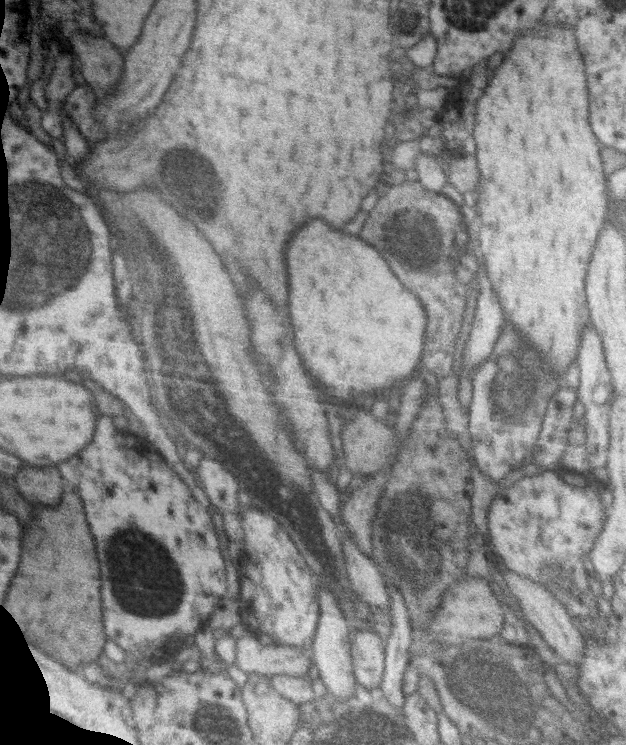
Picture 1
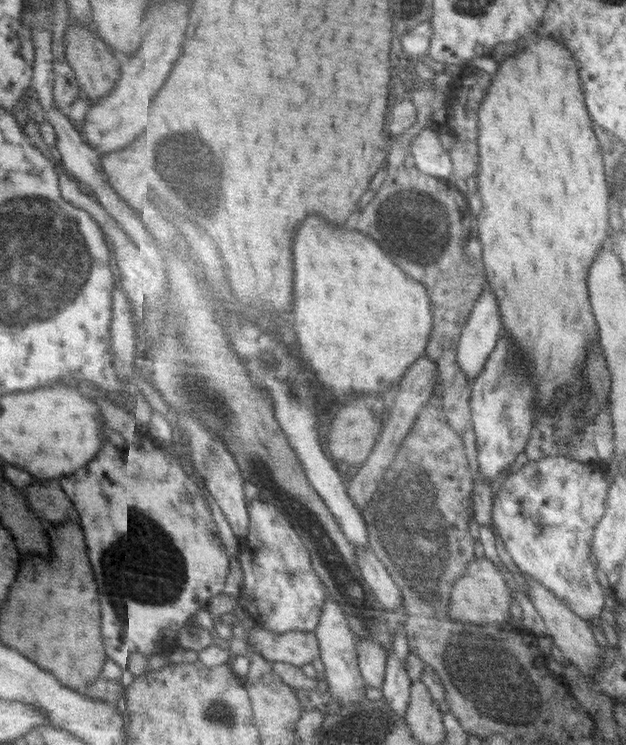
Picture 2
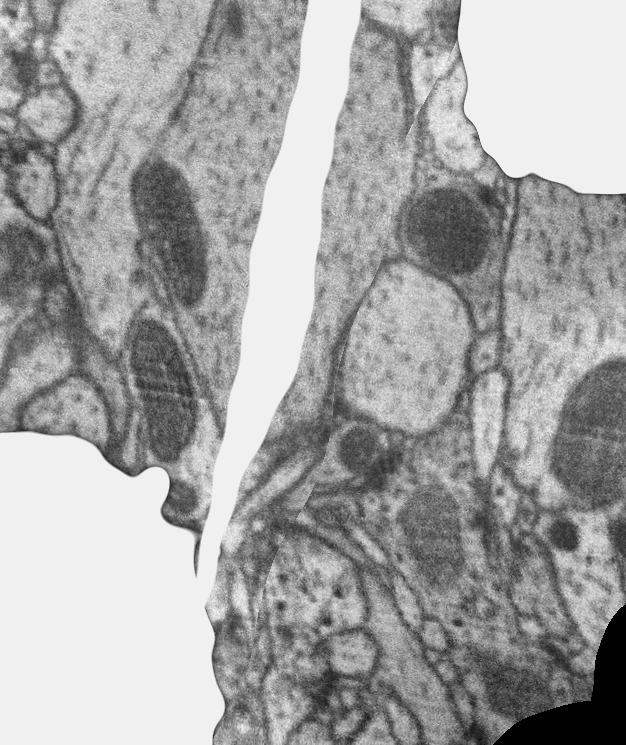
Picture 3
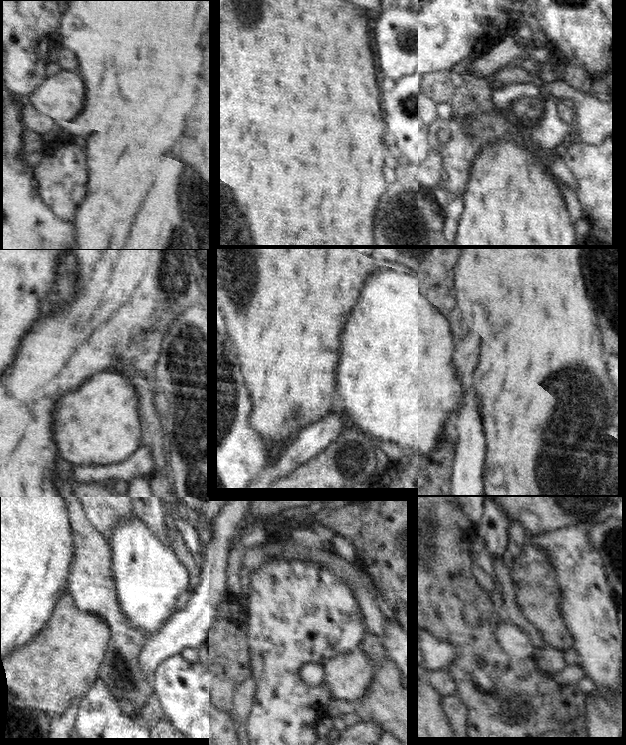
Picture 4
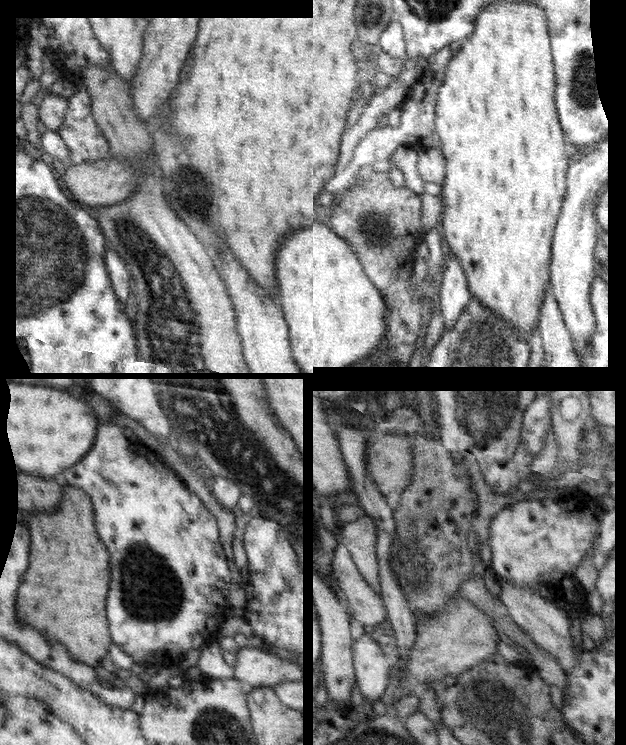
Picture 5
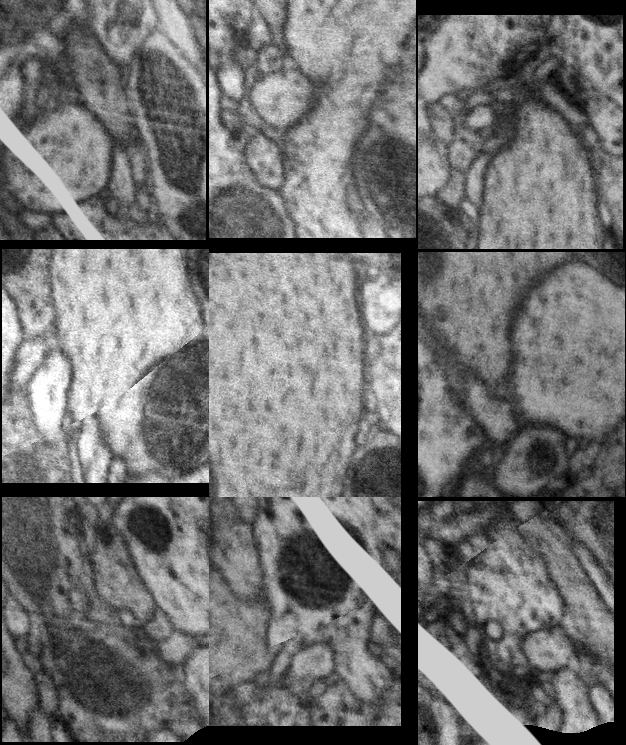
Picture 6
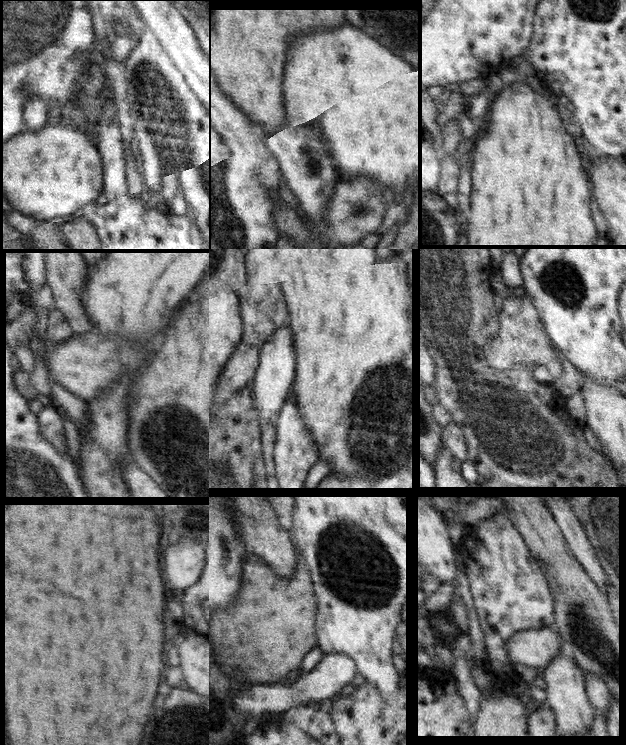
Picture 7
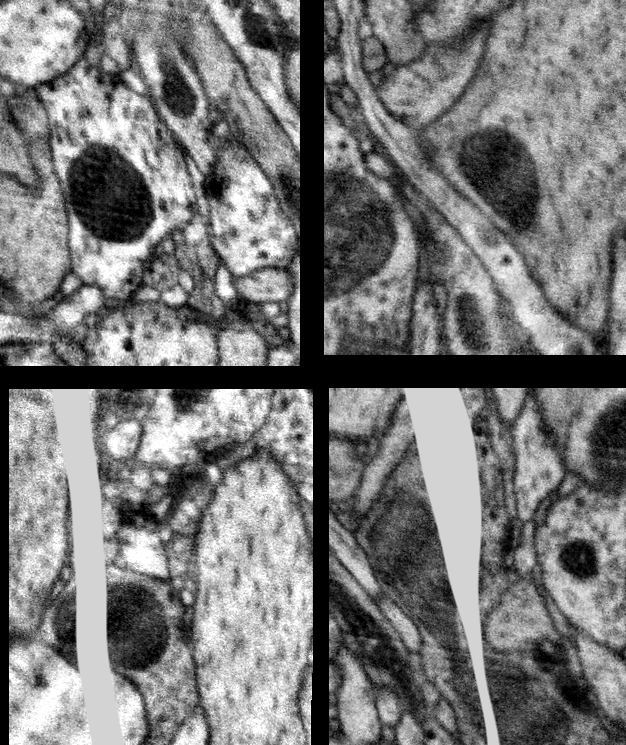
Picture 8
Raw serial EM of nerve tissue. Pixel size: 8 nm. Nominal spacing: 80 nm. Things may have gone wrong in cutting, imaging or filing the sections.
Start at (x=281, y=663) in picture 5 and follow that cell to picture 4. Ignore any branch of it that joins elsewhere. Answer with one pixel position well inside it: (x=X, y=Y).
(x=349, y=677)

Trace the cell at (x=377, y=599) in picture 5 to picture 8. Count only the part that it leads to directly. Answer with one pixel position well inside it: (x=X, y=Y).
(x=406, y=627)

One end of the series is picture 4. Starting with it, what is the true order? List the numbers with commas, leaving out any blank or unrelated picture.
4, 3, 6, 7, 8, 2, 1, 5

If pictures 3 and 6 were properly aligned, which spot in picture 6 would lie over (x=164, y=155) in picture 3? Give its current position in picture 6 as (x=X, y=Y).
(x=390, y=132)

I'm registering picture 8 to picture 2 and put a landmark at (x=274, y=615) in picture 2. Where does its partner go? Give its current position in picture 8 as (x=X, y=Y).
(x=239, y=252)

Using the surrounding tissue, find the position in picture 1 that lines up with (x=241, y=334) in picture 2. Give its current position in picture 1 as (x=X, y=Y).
(x=241, y=347)

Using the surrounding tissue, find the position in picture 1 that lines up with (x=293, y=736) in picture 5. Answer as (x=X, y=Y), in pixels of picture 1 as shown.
(x=287, y=726)

